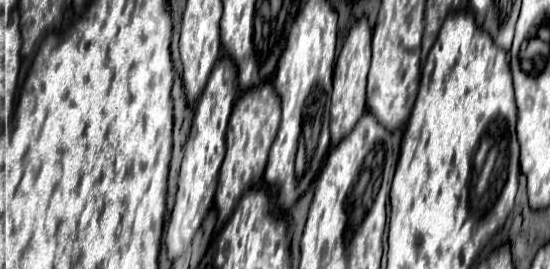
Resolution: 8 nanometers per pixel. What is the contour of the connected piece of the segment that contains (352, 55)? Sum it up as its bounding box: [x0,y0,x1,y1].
[330,18,372,146]

